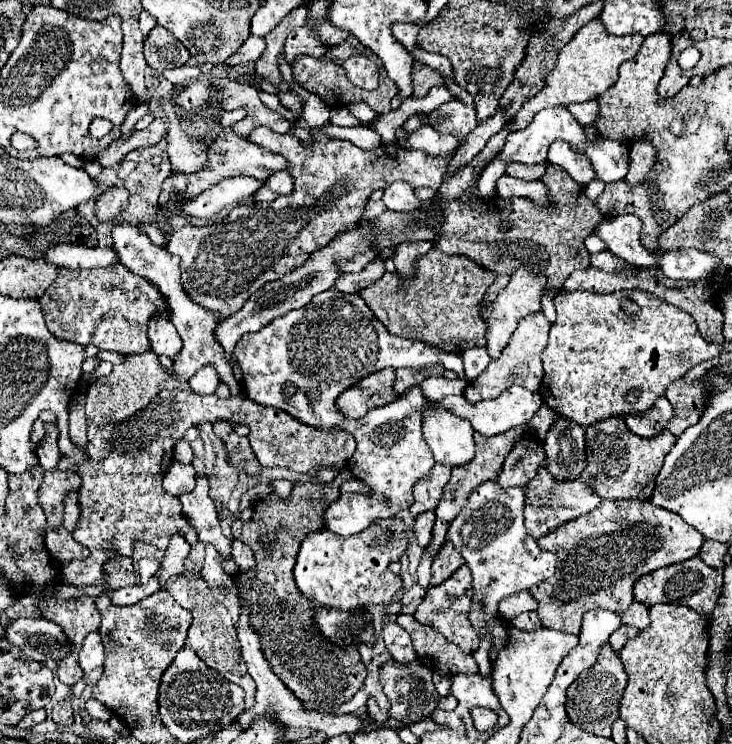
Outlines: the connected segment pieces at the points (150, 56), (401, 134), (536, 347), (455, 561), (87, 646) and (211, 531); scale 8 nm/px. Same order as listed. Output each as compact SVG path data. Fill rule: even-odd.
M153 27L145 39L145 59L157 73L181 67L189 61L189 57L191 55L183 43L165 27Z
M421 125L417 131L409 133L405 131L403 127L399 127L395 131L397 135L397 141L405 139L409 147L413 149L421 149L425 153L431 153L433 157L447 157L451 155L457 147L459 147L459 141L451 135L441 135L439 131L435 131L431 125Z
M531 313L531 315L523 317L519 321L515 333L511 335L507 347L503 349L501 357L493 359L489 363L489 367L479 375L479 379L467 385L469 387L469 389L465 389L467 401L477 403L477 401L483 401L483 399L495 399L507 387L511 387L515 383L521 385L521 387L525 387L525 389L529 389L529 391L537 392L537 389L541 388L544 374L541 353L545 349L545 345L547 345L549 327L551 327L551 323L543 317L543 313Z
M447 541L447 543L443 545L443 549L439 551L439 555L435 557L435 561L433 561L433 567L431 567L431 571L433 571L431 585L443 583L443 581L445 581L447 577L451 577L451 573L455 573L463 563L465 563L465 561L463 561L461 553Z
M97 631L89 633L83 641L83 647L79 651L79 665L83 671L91 671L95 667L103 665L103 643Z
M205 477L197 479L197 487L193 493L185 493L179 497L183 505L183 517L187 517L187 523L191 523L193 529L197 529L199 541L205 539L213 543L213 547L221 555L231 555L231 543L221 533L217 511L213 505L213 499L209 497L209 481Z

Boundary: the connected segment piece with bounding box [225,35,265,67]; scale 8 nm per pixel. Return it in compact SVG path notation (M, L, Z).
M249 35L247 41L239 47L237 53L233 53L225 65L237 65L237 63L249 63L249 61L257 61L261 55L263 55L263 49L265 49L265 39L263 37L257 37L257 35Z

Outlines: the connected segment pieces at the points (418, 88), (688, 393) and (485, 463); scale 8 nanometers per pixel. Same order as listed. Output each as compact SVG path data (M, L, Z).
M413 63L413 97L423 97L427 95L427 91L433 87L433 85L443 85L443 79L441 79L441 73L427 67L427 65L421 65L421 63Z
M711 373L693 381L677 379L667 387L665 397L673 405L673 417L665 425L667 431L671 431L673 435L681 435L687 427L699 421L699 415L703 415L703 409L707 407L707 401L711 397L709 379Z
M521 425L519 429L509 429L505 433L499 433L495 437L483 437L481 433L475 433L475 457L467 463L467 465L461 465L459 469L453 469L453 475L449 479L449 483L445 485L445 491L443 491L443 497L435 509L435 515L437 515L437 521L435 521L435 529L433 529L433 541L431 541L431 549L437 551L439 545L445 541L445 533L449 529L449 523L453 521L453 517L463 509L463 505L467 503L467 497L469 493L483 481L491 481L499 475L499 469L507 457L507 453L515 447L515 441L519 441L519 437L525 437L527 433L531 433L531 425Z

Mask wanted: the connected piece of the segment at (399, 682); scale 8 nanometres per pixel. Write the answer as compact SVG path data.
M391 659L381 665L379 677L383 683L383 691L391 703L391 709L389 709L391 717L411 725L411 723L417 723L425 715L431 715L435 711L437 701L439 701L439 693L435 691L435 685L431 679L431 669L427 669L421 661L415 659L409 663L397 663L395 659Z

